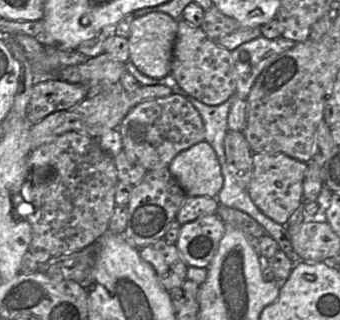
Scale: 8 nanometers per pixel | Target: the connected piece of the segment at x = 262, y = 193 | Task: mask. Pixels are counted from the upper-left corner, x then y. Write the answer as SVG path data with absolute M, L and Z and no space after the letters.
M253 153L253 174L247 192L256 207L274 222L285 226L303 201L303 180L307 163L282 153Z

